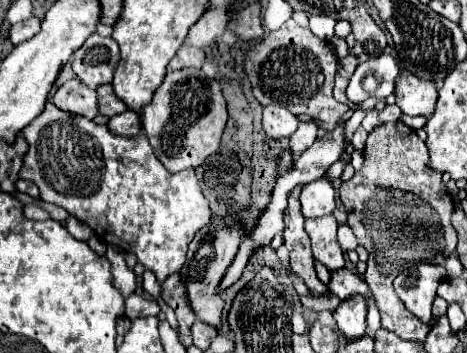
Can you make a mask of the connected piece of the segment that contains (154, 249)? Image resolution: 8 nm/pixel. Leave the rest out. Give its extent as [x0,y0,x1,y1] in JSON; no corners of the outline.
[20,101,212,283]

